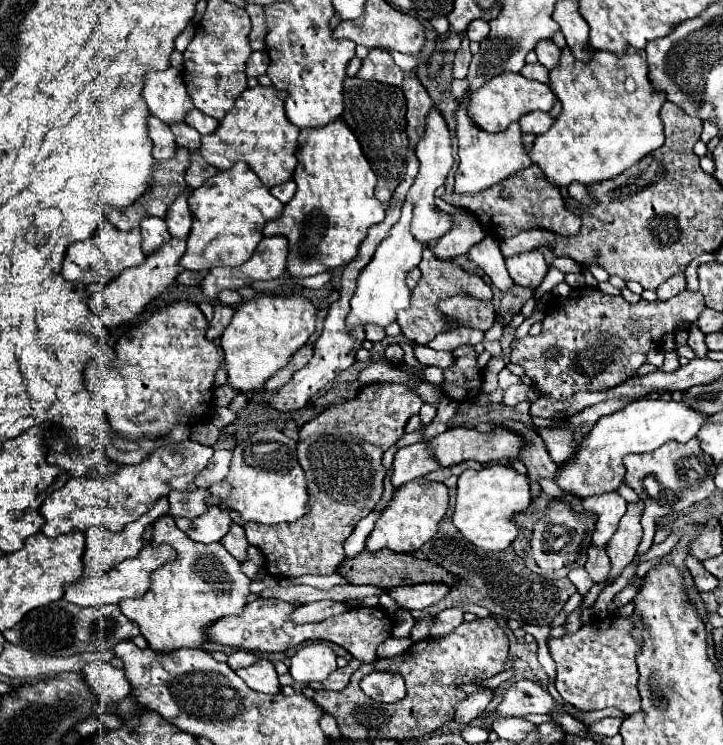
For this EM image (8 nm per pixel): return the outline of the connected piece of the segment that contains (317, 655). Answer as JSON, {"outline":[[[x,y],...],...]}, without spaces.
{"outline":[[[309,643],[291,657],[289,673],[297,683],[325,681],[337,669],[335,653],[325,643]]]}

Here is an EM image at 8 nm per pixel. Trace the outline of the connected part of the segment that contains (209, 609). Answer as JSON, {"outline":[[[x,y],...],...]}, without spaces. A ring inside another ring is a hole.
{"outline":[[[159,517],[155,521],[153,545],[167,543],[177,551],[177,559],[159,567],[151,575],[149,591],[139,599],[125,599],[119,603],[121,613],[139,625],[155,653],[171,653],[175,649],[201,649],[209,637],[207,627],[221,617],[241,615],[247,605],[251,579],[241,573],[241,565],[231,557],[221,543],[195,543],[173,521],[173,517]]]}

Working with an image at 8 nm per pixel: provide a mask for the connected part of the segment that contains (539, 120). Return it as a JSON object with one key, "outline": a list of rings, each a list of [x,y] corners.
{"outline":[[[533,111],[533,113],[527,113],[527,115],[523,115],[519,119],[521,131],[523,133],[533,133],[533,135],[549,131],[549,127],[553,123],[555,123],[555,119],[549,113],[545,113],[545,111]]]}

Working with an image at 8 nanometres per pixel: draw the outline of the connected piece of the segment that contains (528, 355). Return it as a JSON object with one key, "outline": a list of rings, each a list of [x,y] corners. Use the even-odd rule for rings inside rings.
{"outline":[[[595,287],[573,289],[569,297],[551,297],[545,309],[545,319],[541,321],[543,331],[537,337],[523,337],[511,343],[511,363],[517,363],[525,369],[525,375],[531,377],[533,387],[547,397],[553,399],[569,399],[577,391],[607,391],[615,385],[621,385],[629,377],[635,377],[639,367],[647,363],[645,355],[651,349],[661,347],[661,339],[665,333],[675,329],[675,323],[697,321],[705,309],[705,301],[701,293],[681,291],[681,295],[671,297],[667,301],[639,301],[637,305],[629,305],[621,295],[605,295]],[[551,349],[561,349],[563,353],[555,359],[549,357]]]}

